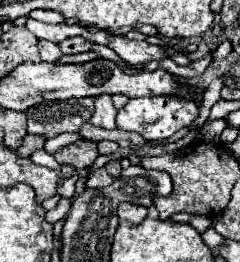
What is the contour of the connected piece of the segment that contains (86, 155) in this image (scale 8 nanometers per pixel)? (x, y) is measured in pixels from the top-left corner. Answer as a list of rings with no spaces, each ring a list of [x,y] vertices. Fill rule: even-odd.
[[[79,139],[77,143],[59,149],[53,157],[57,159],[59,165],[71,165],[77,171],[81,171],[81,169],[87,169],[95,163],[95,159],[99,157],[99,151],[97,151],[97,143],[87,141],[87,139]]]

